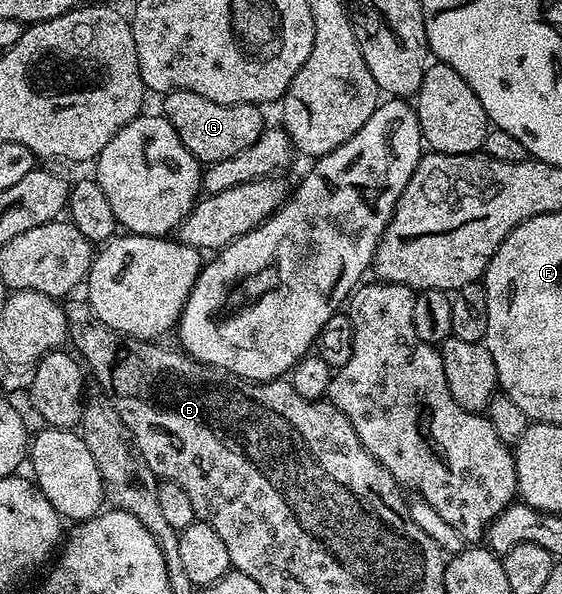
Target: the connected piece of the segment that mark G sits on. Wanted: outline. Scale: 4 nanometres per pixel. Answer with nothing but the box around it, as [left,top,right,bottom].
[163,90,266,164]

